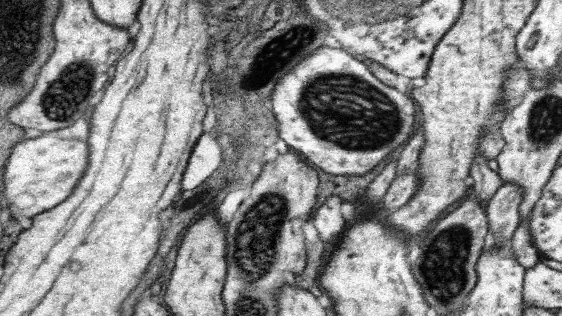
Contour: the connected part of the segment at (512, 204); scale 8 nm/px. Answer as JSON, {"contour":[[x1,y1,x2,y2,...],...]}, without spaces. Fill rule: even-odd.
{"contour":[[504,183,502,189,491,199,488,211,489,234,487,247,509,247,521,217,519,207,522,203,522,188,516,183]]}

